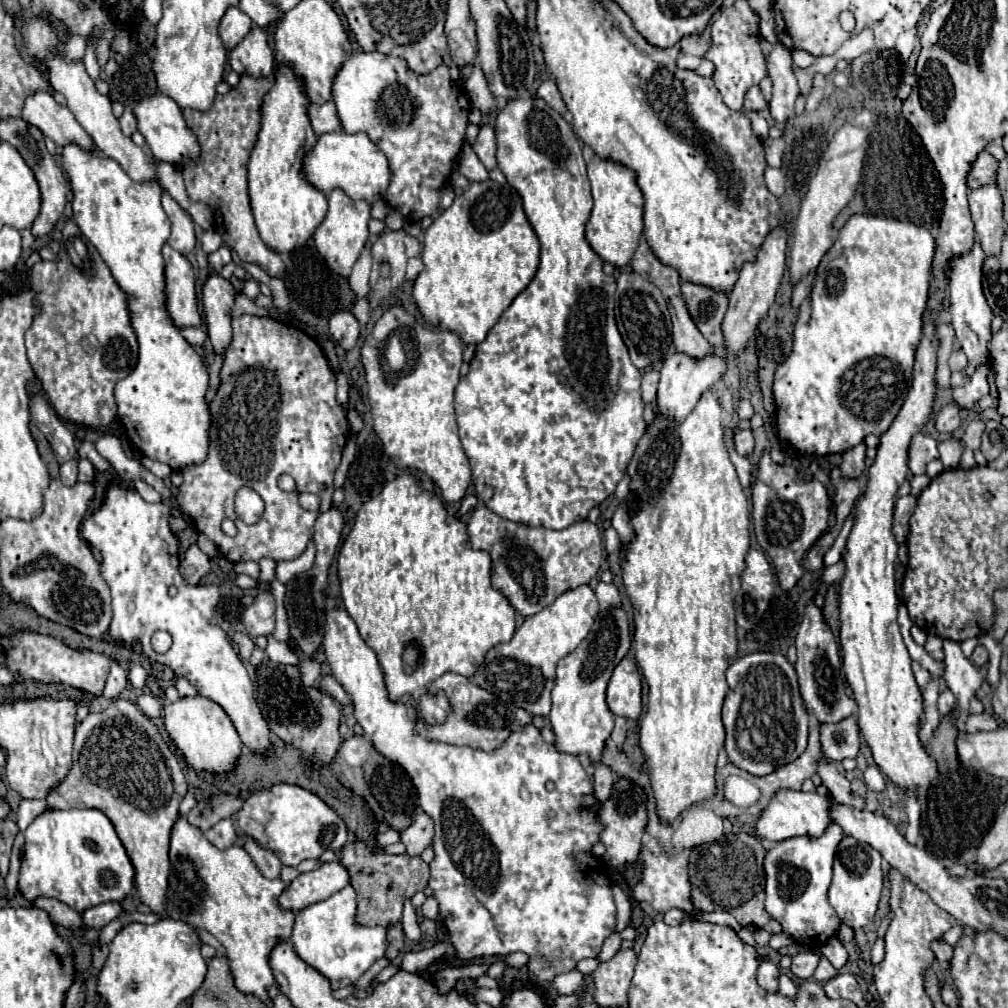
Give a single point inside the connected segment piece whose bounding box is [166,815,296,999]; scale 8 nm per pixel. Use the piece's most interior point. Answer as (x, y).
(220, 890)

